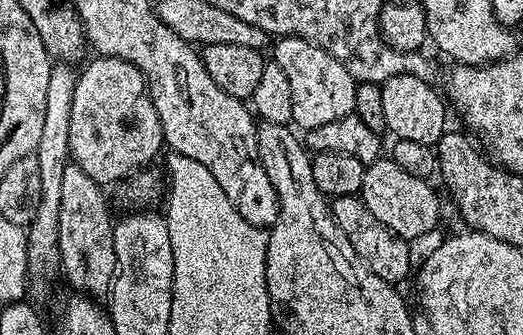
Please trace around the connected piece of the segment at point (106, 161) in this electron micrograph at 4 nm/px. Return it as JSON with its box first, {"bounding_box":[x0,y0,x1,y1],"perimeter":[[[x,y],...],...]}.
{"bounding_box":[69,55,165,187],"perimeter":[[[100,55],[92,58],[94,61],[84,70],[78,72],[77,82],[75,83],[75,97],[71,99],[71,135],[69,139],[69,155],[72,164],[77,165],[83,171],[87,171],[87,175],[91,175],[91,179],[95,179],[95,183],[102,187],[109,187],[112,181],[116,183],[124,182],[125,178],[138,172],[142,167],[148,166],[149,161],[156,155],[165,145],[165,136],[163,135],[163,127],[159,123],[159,115],[155,111],[155,103],[149,97],[149,86],[145,83],[145,76],[139,71],[139,67],[135,67],[131,63],[127,63],[118,57],[103,57]]]}

